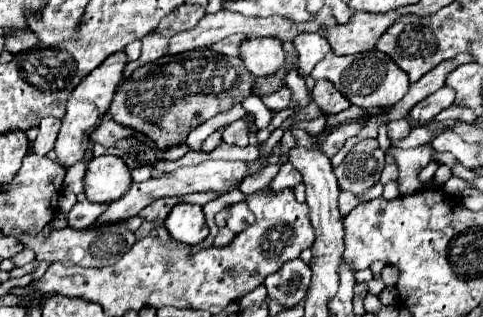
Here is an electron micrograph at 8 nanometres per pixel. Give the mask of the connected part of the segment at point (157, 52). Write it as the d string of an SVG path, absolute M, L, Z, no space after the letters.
M150 33L141 39L142 51L138 60L126 64L124 68L124 77L128 78L134 69L153 63L163 57L167 51L169 38L163 37L159 33Z

